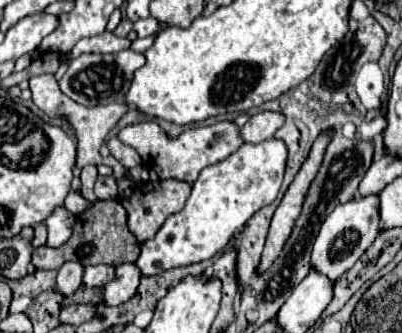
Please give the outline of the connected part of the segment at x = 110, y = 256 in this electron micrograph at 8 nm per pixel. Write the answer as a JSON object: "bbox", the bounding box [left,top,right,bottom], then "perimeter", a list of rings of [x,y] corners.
{"bbox":[32,200,140,270],"perimeter":[[[106,200],[106,202],[96,202],[90,210],[78,216],[74,234],[64,244],[64,250],[38,246],[32,256],[32,264],[40,270],[58,270],[68,260],[78,260],[82,266],[90,266],[90,264],[118,266],[124,262],[136,262],[138,256],[140,256],[140,242],[128,230],[128,214],[124,206],[118,200]]]}

